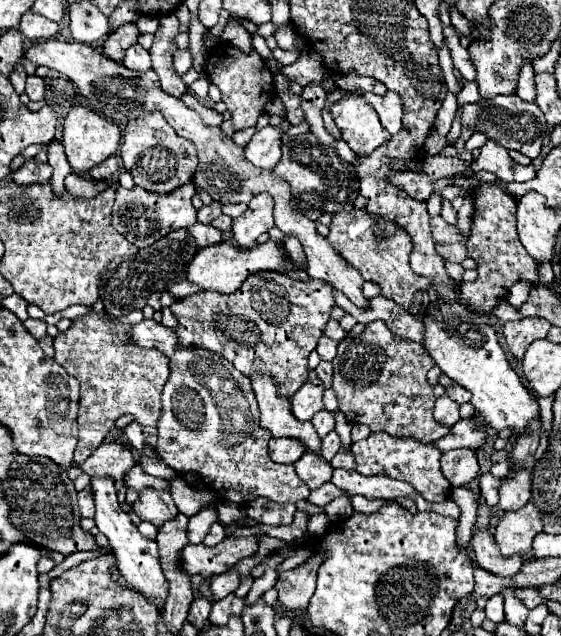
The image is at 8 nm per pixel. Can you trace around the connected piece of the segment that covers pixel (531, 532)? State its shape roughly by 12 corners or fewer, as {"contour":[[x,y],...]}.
{"contour":[[529,502],[503,512],[495,528],[501,556],[527,554],[541,532],[539,510]]}

